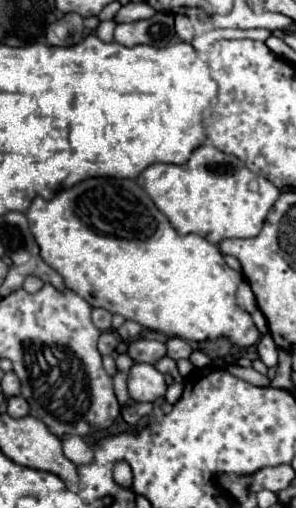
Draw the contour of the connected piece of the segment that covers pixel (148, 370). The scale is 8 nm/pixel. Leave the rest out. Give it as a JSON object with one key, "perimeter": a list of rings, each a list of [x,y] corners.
{"perimeter":[[[134,363],[128,373],[128,395],[134,401],[154,401],[164,397],[166,383],[164,375],[154,365]]]}

